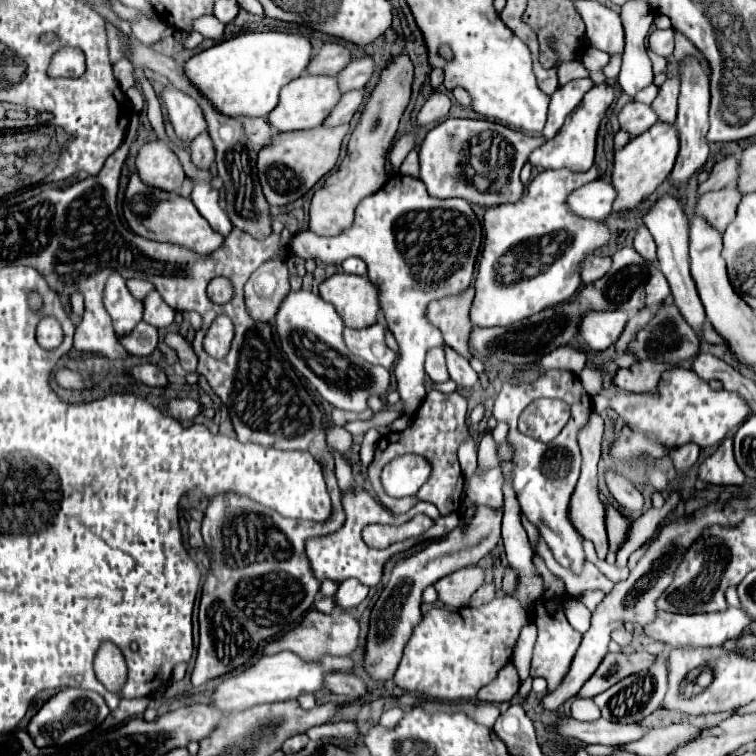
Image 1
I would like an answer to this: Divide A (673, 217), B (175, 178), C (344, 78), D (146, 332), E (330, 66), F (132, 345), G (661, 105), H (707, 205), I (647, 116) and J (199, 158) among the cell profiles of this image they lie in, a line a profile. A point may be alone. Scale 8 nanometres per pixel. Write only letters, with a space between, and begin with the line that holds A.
A
B
C
D F
E
G
H
I
J

